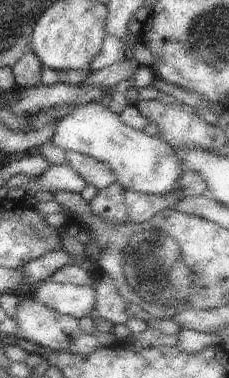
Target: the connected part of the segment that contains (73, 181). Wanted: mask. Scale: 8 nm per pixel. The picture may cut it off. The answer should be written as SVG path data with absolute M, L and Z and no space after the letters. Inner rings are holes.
M51 165L41 176L32 178L23 189L26 193L34 194L38 190L45 192L69 191L81 193L86 186L84 178L81 178L69 165Z

